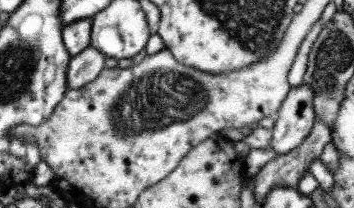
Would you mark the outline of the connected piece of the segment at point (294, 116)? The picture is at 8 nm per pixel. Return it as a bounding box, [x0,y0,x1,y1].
[269,83,315,156]

